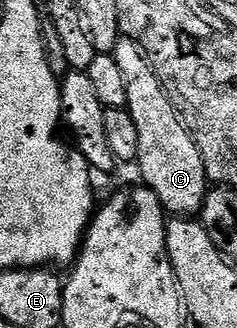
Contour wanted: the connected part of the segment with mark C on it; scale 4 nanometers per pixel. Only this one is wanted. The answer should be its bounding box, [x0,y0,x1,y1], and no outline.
[114,38,210,217]

